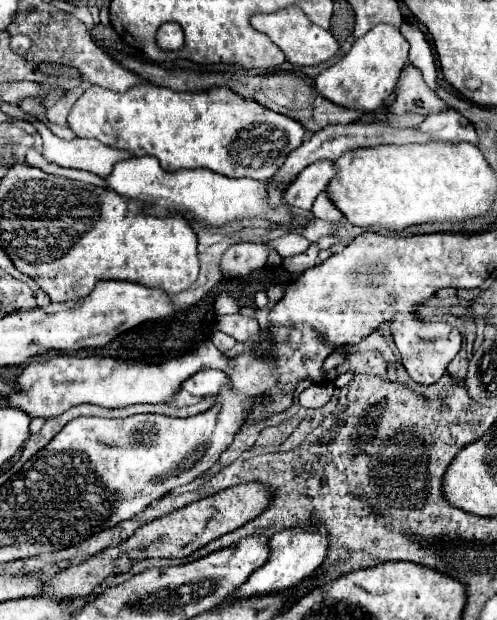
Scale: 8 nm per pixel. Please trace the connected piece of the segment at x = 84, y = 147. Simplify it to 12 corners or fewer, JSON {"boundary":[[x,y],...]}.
{"boundary":[[44,124],[42,156],[104,178],[122,150],[86,138],[62,140]]}

